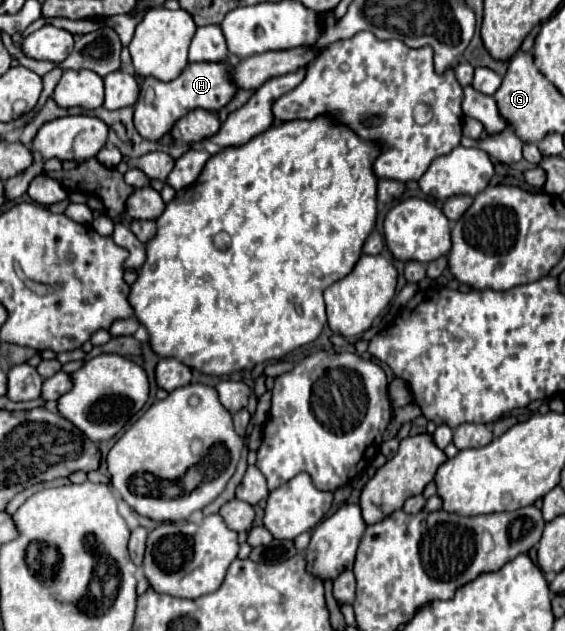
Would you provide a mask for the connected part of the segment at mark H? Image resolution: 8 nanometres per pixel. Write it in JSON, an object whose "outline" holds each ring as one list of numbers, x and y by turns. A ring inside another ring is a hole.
{"outline":[[217,61,217,63,189,63,183,73,173,79,173,81,159,81,149,77,147,85,153,87,155,91,155,99,153,103,145,103,143,95,135,105,135,129,149,141,157,141,161,139,173,125,177,119,181,119,185,113,201,107,205,111,213,111,217,113,219,109,223,109,227,103,231,103,231,99,235,97,235,93,239,91,239,87,231,81,229,73,233,71,233,65,229,61]]}

